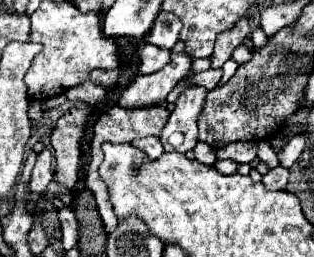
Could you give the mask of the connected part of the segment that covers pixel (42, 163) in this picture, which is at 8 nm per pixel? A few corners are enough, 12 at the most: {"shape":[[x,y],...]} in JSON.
{"shape":[[43,148],[31,174],[31,192],[45,196],[51,174],[51,152]]}

